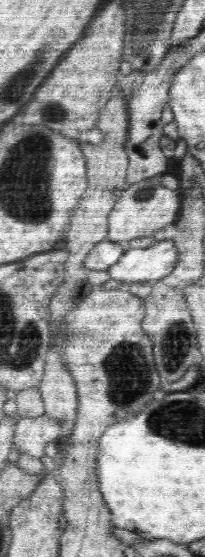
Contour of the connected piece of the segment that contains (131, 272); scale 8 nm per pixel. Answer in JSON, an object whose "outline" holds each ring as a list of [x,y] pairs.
{"outline":[[[165,239],[150,248],[127,248],[120,260],[107,271],[112,280],[122,282],[125,287],[132,283],[163,279],[172,272],[177,260],[175,244]]]}

